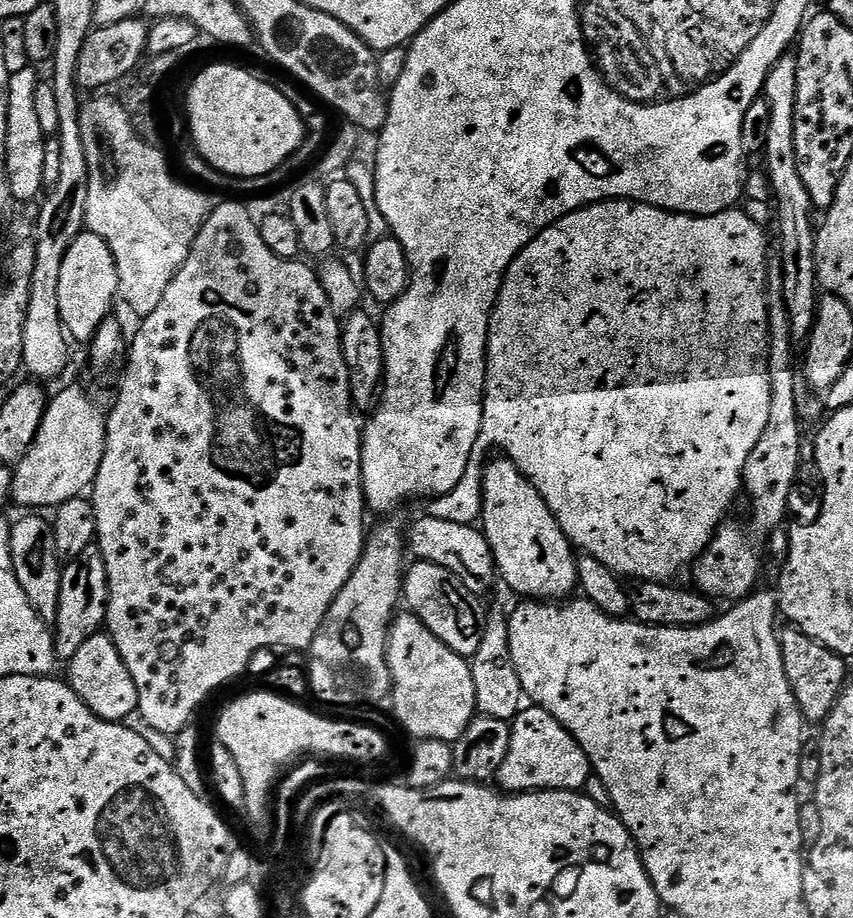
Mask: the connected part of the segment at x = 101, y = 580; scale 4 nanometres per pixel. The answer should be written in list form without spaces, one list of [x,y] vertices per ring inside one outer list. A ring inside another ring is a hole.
[[[91,546],[84,555],[64,569],[62,590],[58,601],[56,624],[54,620],[54,639],[56,655],[70,658],[86,642],[86,638],[97,635],[105,627],[110,602],[110,582],[108,581],[107,562],[99,547]],[[72,564],[72,565],[71,565]]]

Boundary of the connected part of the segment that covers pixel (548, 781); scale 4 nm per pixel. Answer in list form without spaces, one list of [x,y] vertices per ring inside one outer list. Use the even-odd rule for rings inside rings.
[[[539,706],[525,707],[524,711],[516,715],[510,724],[510,754],[506,754],[506,762],[498,770],[494,777],[495,783],[503,791],[509,794],[518,792],[544,792],[547,790],[559,790],[561,792],[579,792],[585,786],[588,779],[593,779],[594,765],[588,759],[579,741],[573,735],[571,729],[562,721]]]

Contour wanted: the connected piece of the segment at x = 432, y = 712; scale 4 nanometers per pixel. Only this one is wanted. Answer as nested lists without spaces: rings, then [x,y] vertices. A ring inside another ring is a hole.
[[[415,614],[393,619],[386,659],[392,672],[390,701],[405,730],[420,740],[459,740],[478,712],[469,661],[447,648]]]

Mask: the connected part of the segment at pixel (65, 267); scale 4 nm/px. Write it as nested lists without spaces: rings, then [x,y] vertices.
[[[85,230],[68,248],[62,264],[58,296],[62,298],[62,318],[71,339],[91,341],[104,320],[113,315],[112,303],[121,295],[120,270],[110,246],[95,230]]]

